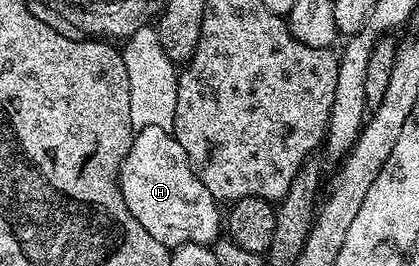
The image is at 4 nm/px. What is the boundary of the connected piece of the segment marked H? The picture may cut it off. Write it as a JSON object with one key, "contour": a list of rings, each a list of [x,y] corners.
{"contour":[[[146,127],[133,136],[130,151],[120,165],[120,194],[133,219],[142,223],[142,227],[146,227],[146,231],[150,231],[150,235],[154,235],[158,243],[169,247],[186,243],[211,246],[221,236],[222,213],[216,210],[216,198],[210,195],[210,191],[206,191],[198,175],[194,175],[186,159],[186,151],[182,151],[176,138],[171,132],[159,127]]]}

